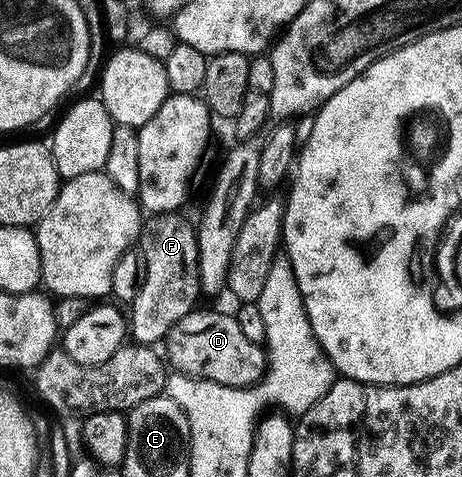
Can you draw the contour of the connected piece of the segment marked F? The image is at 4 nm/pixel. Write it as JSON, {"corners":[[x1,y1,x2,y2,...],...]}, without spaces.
{"corners":[[179,212,157,213,149,216,140,230,138,248,146,259,146,279,138,295,134,295,134,299,130,302,130,316,128,317,130,337,135,344,155,346,156,341,163,342,168,332,174,327,174,323,178,323,178,319,182,319,182,315,186,315,191,309,197,308,199,301,196,300,201,300,196,231,193,222,190,223,180,216]]}

